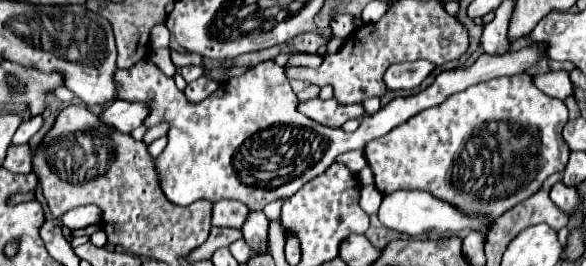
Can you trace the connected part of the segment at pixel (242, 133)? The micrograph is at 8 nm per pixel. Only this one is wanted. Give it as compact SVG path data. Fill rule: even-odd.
M539 44L511 54L483 54L473 66L445 70L423 92L399 96L377 114L361 118L359 128L351 134L341 128L321 126L297 112L297 96L291 90L289 78L285 78L285 68L275 62L263 62L227 80L219 90L197 104L189 104L173 78L167 78L151 60L141 60L129 70L117 70L115 82L117 98L147 102L151 106L151 116L145 120L147 128L165 120L171 124L169 144L157 158L157 170L161 174L161 188L173 204L187 206L197 200L241 200L249 210L263 210L263 206L273 200L293 196L305 182L323 174L337 156L363 148L369 140L383 136L425 108L441 104L455 92L491 78L521 74L543 54L545 50Z

